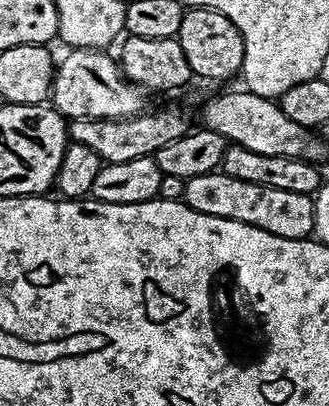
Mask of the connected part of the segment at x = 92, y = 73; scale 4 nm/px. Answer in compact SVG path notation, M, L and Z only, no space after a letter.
M72 49L55 68L50 101L64 118L131 118L142 114L144 91L123 77L114 57L103 50Z

